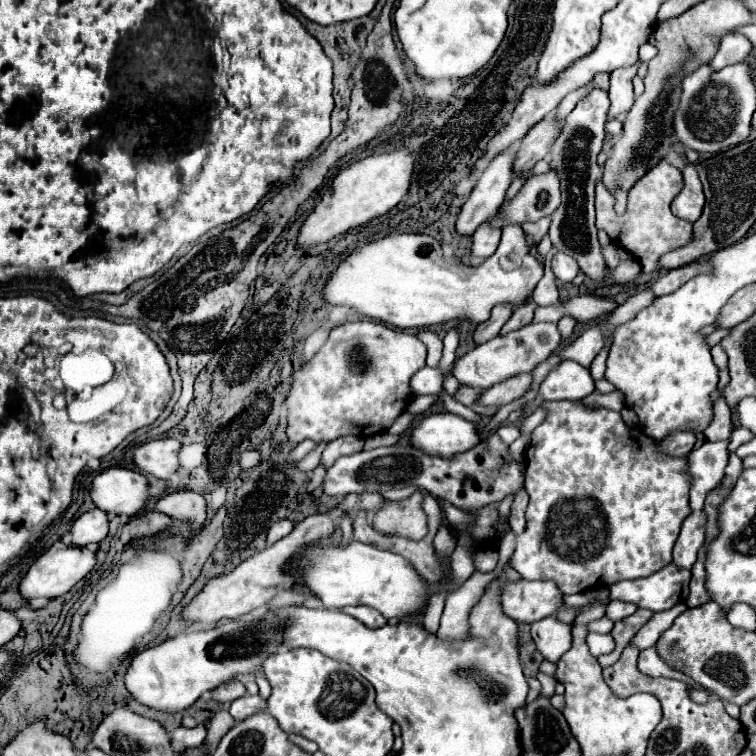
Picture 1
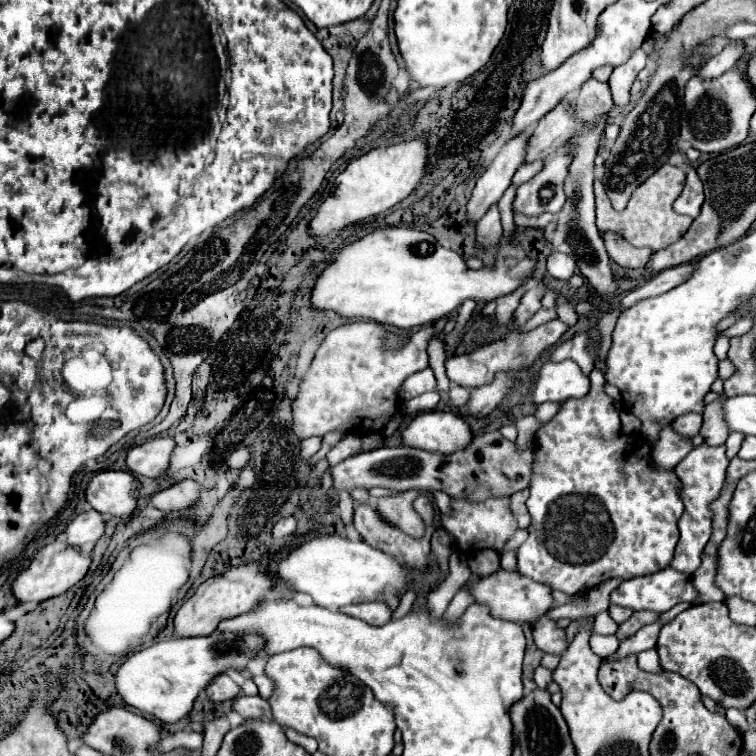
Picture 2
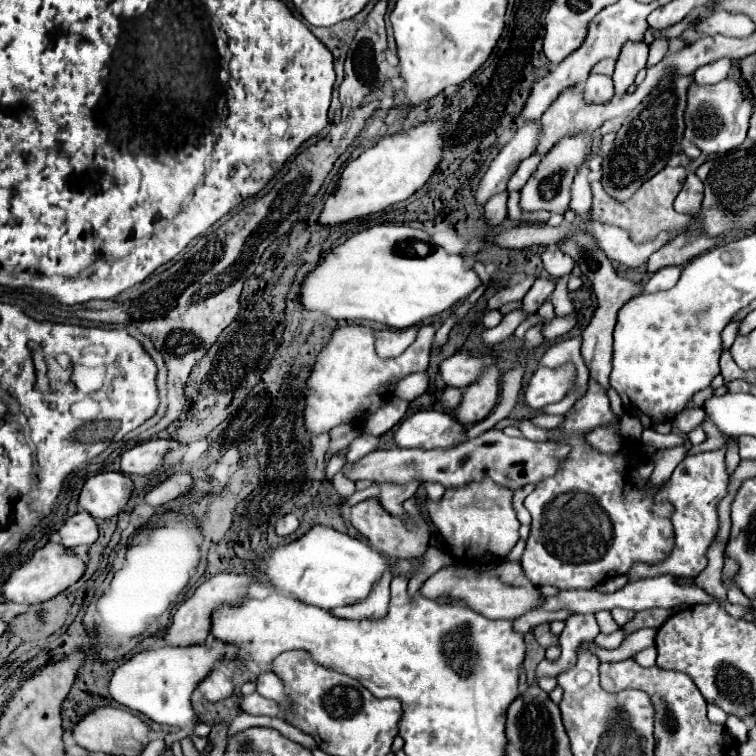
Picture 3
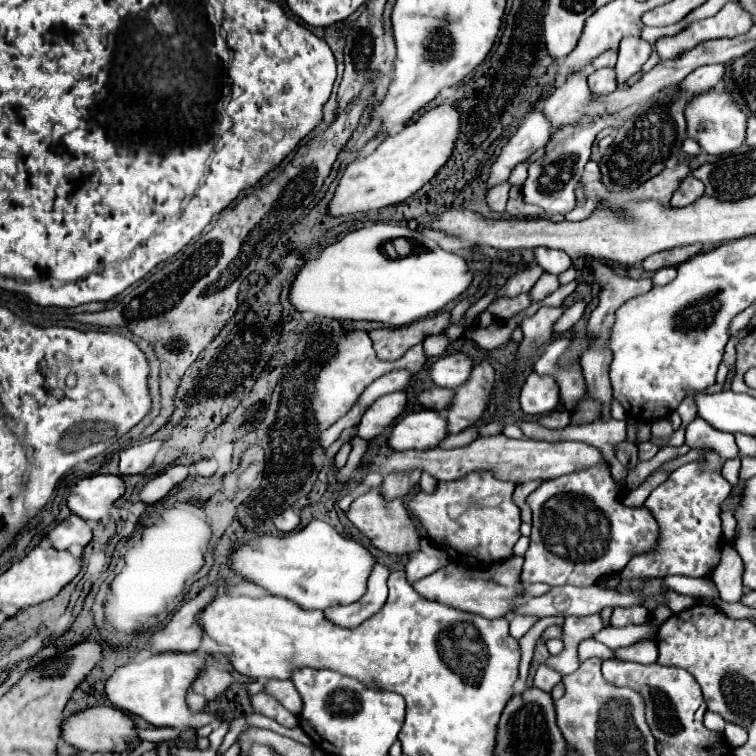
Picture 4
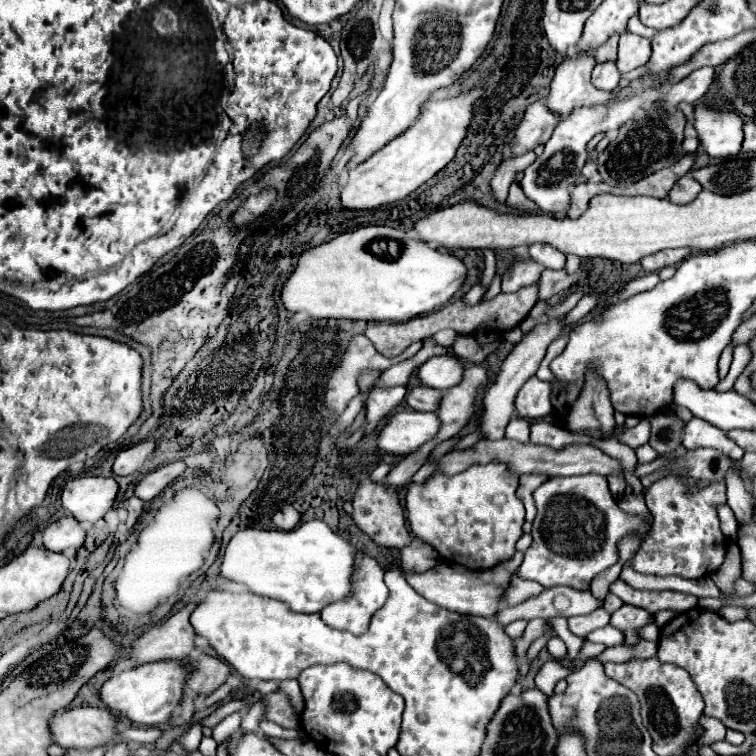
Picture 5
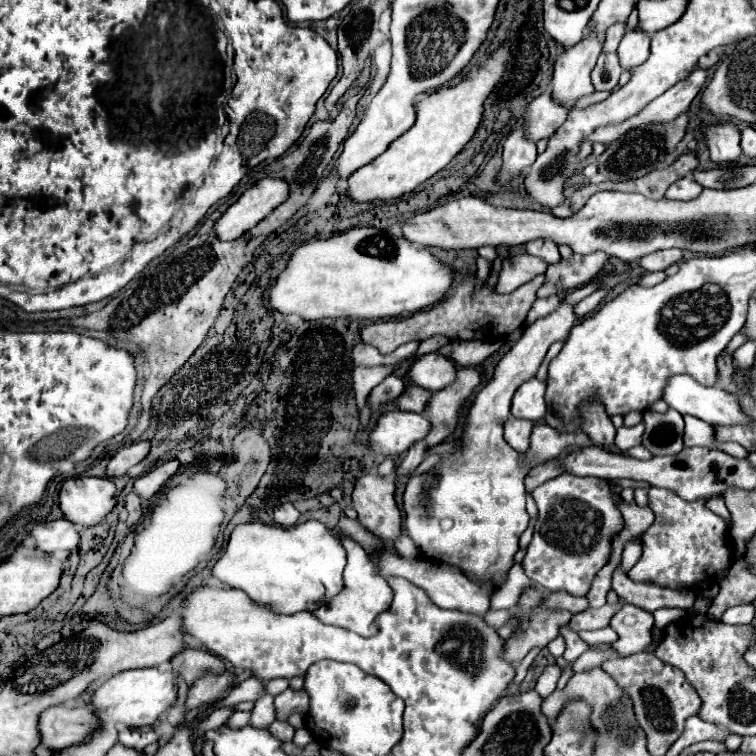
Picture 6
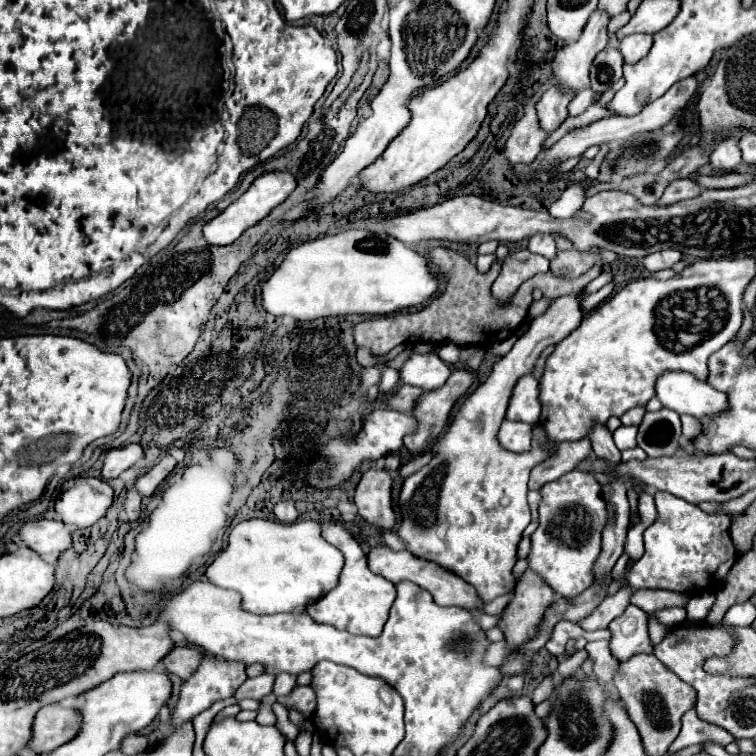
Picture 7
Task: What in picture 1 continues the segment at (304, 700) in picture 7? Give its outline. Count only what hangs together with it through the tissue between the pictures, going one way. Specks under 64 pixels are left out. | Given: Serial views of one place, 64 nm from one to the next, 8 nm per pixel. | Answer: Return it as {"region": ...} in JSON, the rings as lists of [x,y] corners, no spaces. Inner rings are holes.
{"region":[[[248,694],[234,700],[230,706],[230,714],[234,720],[244,720],[260,710],[266,710],[266,700],[262,700],[260,696],[248,696]]]}

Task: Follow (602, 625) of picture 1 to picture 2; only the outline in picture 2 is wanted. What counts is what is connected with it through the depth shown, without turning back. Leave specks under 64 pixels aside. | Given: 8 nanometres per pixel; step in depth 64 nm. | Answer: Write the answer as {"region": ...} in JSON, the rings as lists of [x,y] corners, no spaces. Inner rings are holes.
{"region":[[[608,612],[596,614],[596,622],[594,622],[596,634],[616,634],[616,630],[618,630],[618,624],[608,616]]]}

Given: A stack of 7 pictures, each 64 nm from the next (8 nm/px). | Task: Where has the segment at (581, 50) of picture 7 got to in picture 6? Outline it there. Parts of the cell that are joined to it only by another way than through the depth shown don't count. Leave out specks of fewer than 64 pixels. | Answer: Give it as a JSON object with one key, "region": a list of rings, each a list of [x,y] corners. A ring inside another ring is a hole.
{"region":[[[586,32],[586,36],[574,46],[562,52],[554,64],[552,98],[564,108],[572,108],[578,98],[594,94],[590,72],[602,52],[602,40]]]}

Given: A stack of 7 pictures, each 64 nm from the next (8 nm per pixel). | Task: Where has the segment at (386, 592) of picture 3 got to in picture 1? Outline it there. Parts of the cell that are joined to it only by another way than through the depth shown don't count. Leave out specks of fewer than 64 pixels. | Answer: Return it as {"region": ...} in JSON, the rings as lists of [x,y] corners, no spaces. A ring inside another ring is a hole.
{"region":[[[348,606],[348,608],[342,608],[342,612],[354,616],[362,624],[366,624],[368,628],[380,628],[380,626],[386,624],[386,618],[378,610],[374,610],[370,606]]]}

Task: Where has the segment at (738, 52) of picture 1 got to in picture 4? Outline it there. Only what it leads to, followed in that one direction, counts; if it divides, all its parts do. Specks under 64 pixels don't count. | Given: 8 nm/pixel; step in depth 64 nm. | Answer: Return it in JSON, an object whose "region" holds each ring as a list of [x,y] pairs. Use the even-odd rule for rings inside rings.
{"region":[[[710,64],[710,66],[700,66],[692,74],[686,76],[686,80],[680,84],[682,90],[686,90],[688,98],[714,88],[718,82],[722,82],[726,76],[726,66],[724,64]]]}

